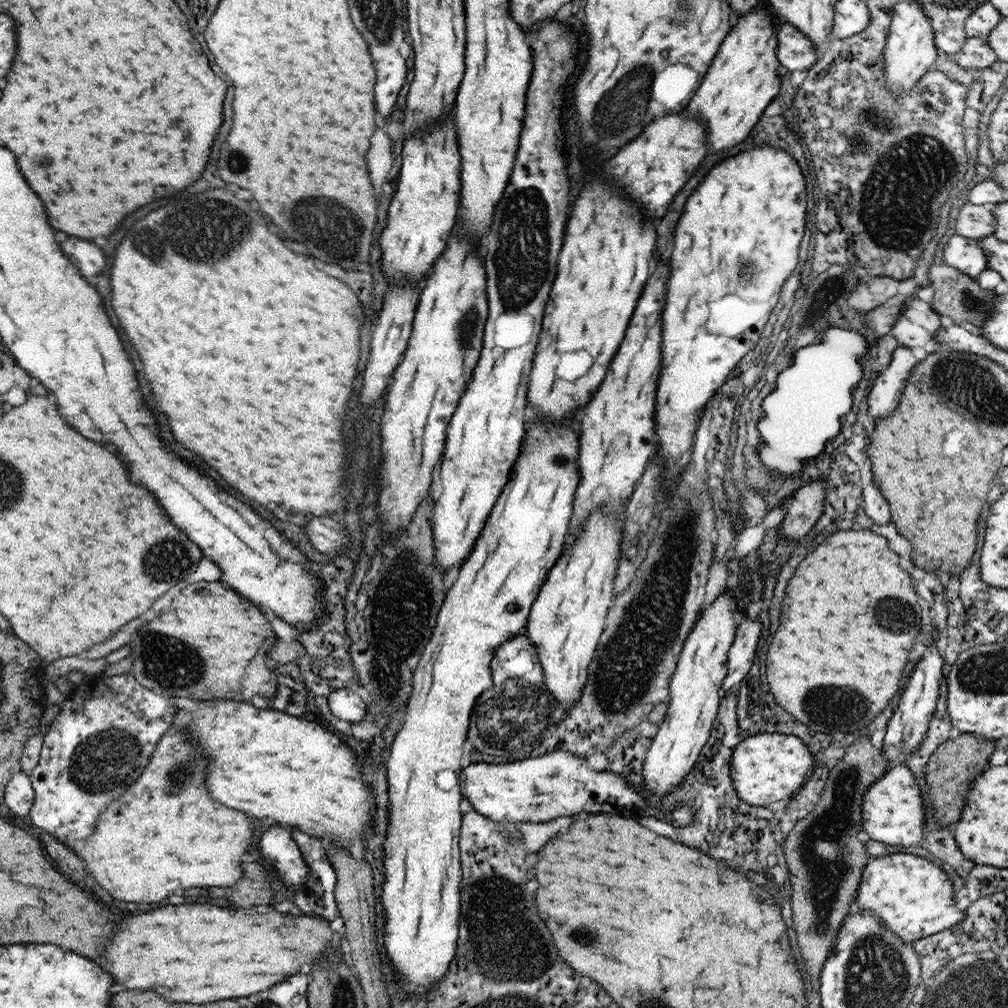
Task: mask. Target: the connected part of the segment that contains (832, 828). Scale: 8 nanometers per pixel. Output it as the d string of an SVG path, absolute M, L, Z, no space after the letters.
M861 736L844 748L836 767L829 773L824 792L814 810L801 818L784 842L784 854L792 882L792 912L798 944L802 948L808 974L820 978L836 935L847 914L853 909L857 890L867 865L865 853L856 837L862 828L864 793L889 769L882 748L872 745L870 737Z

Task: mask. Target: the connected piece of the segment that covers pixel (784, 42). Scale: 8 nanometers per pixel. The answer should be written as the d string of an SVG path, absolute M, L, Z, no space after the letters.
M780 20L777 39L778 60L788 70L808 70L817 62L813 42L790 23Z

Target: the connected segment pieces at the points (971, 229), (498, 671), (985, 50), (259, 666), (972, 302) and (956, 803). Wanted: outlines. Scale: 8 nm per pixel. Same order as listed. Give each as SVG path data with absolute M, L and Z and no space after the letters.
M970 204L962 207L956 219L957 234L969 239L990 236L995 231L997 204Z
M522 632L496 647L490 665L493 685L492 688L481 692L476 699L476 704L471 710L467 739L472 741L475 750L490 754L490 756L499 756L514 761L527 758L541 746L541 739L558 717L554 699L544 680L544 671L536 645L525 632Z
M967 37L956 54L958 65L964 69L982 70L992 66L997 61L996 53L984 37Z
M221 580L218 582L188 583L182 595L174 598L170 610L164 610L150 624L142 626L142 630L130 642L134 665L130 675L140 685L150 687L154 692L168 696L185 696L197 701L210 701L229 698L250 702L256 694L268 697L278 692L277 674L268 668L268 653L277 640L268 619L262 611L251 602L244 600L234 592L230 585Z
M946 264L933 265L929 268L929 281L934 289L933 307L938 314L950 317L955 325L964 325L974 329L982 327L986 314L989 314L996 293L980 288L977 278L972 278L958 269Z
M962 733L957 738L946 739L931 754L926 765L924 778L930 788L929 796L939 827L953 826L961 817L966 803L967 791L973 786L976 777L982 775L989 766L988 758L994 752L996 742L981 739L972 733Z

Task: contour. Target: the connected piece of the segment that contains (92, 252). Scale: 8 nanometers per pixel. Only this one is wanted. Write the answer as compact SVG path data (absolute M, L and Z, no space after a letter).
M68 238L64 240L64 252L68 252L68 256L80 264L80 272L84 272L84 276L98 276L106 268L104 252L90 242Z

